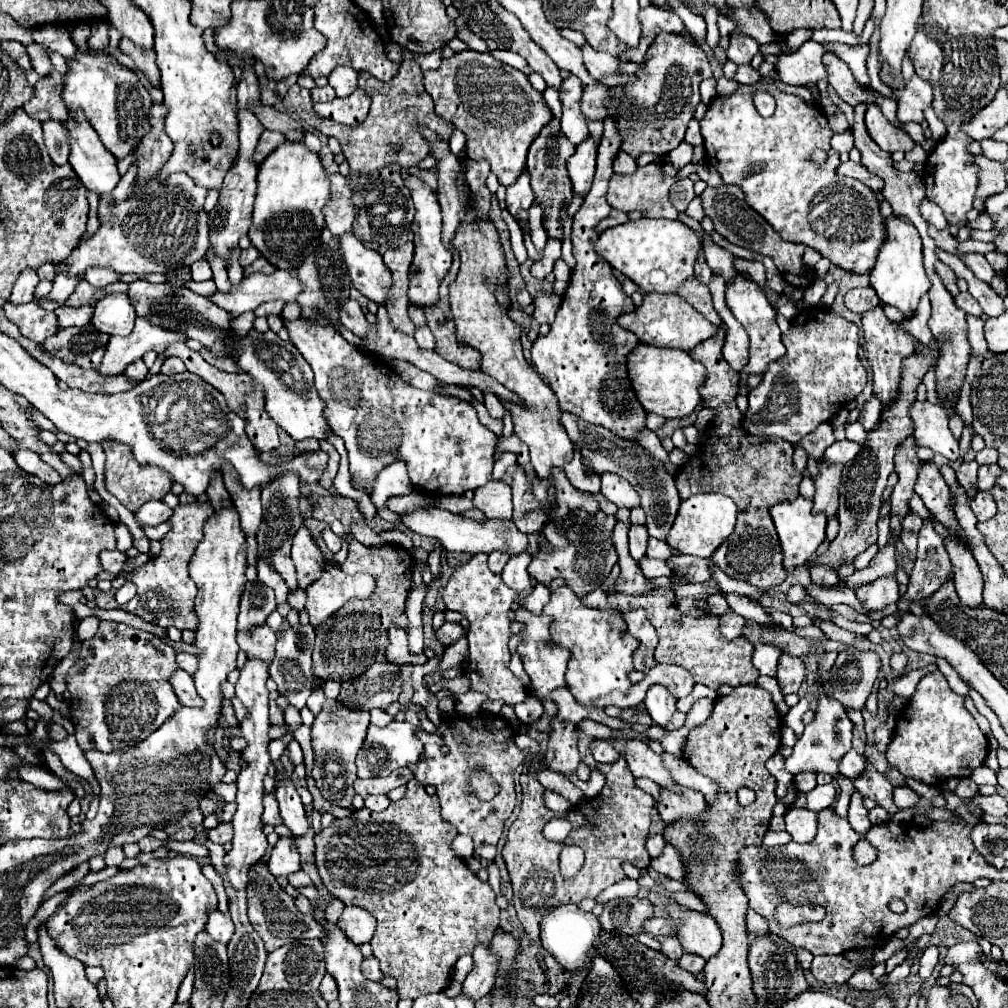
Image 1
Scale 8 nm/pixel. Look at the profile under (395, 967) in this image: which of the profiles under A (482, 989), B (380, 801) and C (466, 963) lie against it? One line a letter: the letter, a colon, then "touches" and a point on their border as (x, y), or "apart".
A: touches (479, 943)
B: touches (377, 811)
C: touches (455, 964)

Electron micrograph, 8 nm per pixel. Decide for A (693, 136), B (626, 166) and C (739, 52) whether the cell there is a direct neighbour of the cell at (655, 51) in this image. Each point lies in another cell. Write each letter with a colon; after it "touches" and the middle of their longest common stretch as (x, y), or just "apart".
A: touches (686, 128)
B: touches (628, 154)
C: apart

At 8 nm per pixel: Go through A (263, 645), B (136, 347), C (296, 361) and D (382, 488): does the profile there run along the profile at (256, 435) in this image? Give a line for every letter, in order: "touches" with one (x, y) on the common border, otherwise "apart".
A: apart
B: touches (170, 344)
C: touches (264, 397)
D: apart

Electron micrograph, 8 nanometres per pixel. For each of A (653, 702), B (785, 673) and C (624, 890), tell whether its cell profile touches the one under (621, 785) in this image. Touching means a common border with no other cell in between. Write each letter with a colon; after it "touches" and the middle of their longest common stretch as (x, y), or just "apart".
A: apart
B: apart
C: touches (610, 886)

